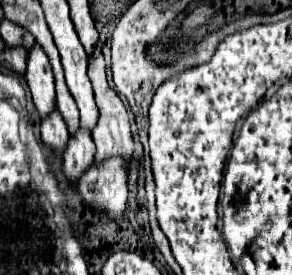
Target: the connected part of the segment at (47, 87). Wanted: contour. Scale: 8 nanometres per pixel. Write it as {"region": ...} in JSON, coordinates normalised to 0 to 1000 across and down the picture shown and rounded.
{"region":[[[113,160],[113,175],[99,182],[86,291],[99,305],[120,393],[134,400],[140,429],[161,422],[188,393],[188,305],[168,211],[127,160]]]}

